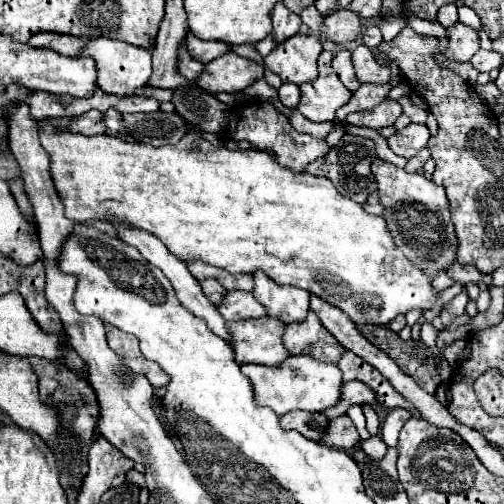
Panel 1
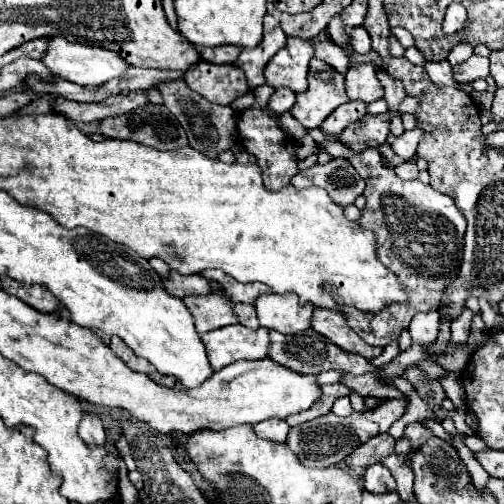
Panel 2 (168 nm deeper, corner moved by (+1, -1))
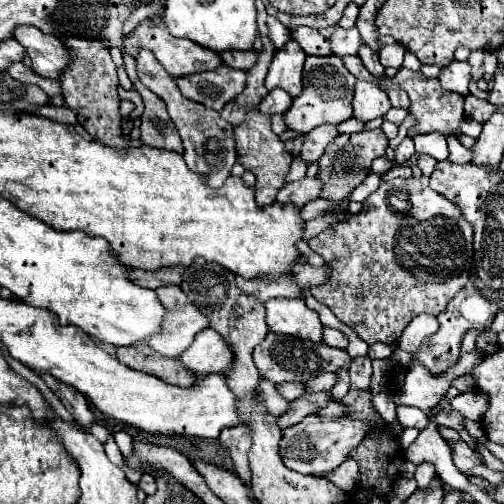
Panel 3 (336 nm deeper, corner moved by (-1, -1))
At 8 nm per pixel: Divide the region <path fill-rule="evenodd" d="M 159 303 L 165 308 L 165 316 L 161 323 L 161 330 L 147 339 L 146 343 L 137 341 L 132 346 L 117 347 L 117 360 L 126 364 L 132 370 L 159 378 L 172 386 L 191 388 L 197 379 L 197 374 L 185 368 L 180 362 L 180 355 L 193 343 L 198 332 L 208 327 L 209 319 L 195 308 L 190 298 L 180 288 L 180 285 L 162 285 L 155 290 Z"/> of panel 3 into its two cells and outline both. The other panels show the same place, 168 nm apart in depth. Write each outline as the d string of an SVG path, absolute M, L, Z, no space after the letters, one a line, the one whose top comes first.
M162 285L155 294L166 313L161 330L150 336L146 345L163 356L179 358L196 334L208 327L209 319L195 308L180 285Z
M137 341L132 346L120 346L116 349L119 362L172 386L191 388L199 378L197 374L185 368L179 358L163 356L149 348L146 343Z

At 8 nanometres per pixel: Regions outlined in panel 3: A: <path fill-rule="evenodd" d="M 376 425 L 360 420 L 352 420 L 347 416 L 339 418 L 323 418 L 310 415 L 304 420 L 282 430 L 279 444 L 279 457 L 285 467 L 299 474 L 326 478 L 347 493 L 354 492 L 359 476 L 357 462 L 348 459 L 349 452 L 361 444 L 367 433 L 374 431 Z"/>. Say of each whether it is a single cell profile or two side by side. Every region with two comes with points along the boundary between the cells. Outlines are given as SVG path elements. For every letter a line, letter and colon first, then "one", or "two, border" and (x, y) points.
A: two, border (348, 459), (334, 467), (320, 475)

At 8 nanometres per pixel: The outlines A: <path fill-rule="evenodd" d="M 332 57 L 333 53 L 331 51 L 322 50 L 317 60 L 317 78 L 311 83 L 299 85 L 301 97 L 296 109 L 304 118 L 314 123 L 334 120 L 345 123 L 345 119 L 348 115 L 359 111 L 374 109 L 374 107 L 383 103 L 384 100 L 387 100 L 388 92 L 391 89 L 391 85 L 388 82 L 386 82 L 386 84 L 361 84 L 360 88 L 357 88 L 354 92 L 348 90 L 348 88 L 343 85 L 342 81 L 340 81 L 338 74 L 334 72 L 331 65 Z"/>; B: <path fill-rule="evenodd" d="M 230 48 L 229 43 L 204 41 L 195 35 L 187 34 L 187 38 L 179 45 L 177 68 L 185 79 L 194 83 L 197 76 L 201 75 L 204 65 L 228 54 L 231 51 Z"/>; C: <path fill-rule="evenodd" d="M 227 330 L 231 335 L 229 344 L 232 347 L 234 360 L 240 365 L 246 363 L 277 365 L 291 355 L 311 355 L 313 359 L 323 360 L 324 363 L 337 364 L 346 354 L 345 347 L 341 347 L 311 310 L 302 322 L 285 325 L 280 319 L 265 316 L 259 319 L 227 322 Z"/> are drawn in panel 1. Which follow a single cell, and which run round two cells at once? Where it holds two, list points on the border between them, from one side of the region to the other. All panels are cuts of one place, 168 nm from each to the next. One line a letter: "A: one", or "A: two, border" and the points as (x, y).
A: two, border (353, 92), (348, 102), (335, 111), (335, 119)
B: two, border (184, 41), (188, 53), (204, 64)
C: two, border (286, 325), (281, 338), (290, 356)

